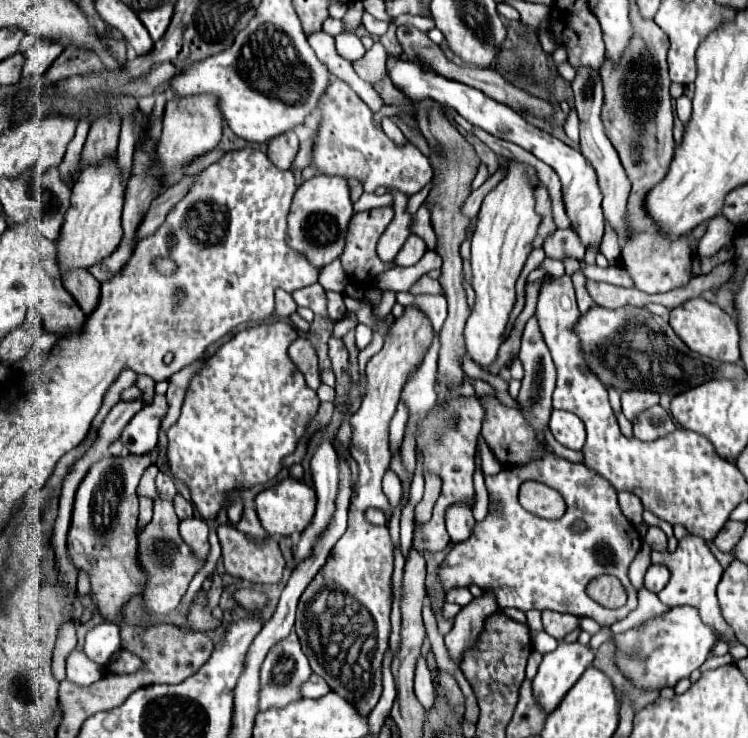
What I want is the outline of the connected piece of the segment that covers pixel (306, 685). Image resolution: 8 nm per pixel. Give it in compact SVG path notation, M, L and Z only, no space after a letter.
M310 675L310 679L300 685L302 697L310 697L310 699L318 699L318 697L326 695L328 691L330 691L330 687L328 687L326 681L324 681L322 677L318 677L318 675Z

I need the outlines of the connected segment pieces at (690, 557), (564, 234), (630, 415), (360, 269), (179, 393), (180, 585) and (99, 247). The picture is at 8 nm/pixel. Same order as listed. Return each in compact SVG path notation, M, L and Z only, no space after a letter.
M688 533L686 537L680 539L678 543L678 549L674 553L660 553L658 551L651 552L652 563L662 563L670 569L672 577L668 581L668 585L658 593L660 601L666 603L666 605L692 605L700 611L700 617L706 625L710 625L718 637L728 635L732 637L732 629L726 625L726 621L722 619L720 615L720 607L718 607L718 601L716 601L716 585L722 577L722 565L718 563L718 559L712 555L712 551L708 549L706 541L702 537L694 537L692 533Z
M556 229L556 233L546 237L544 251L546 251L546 257L552 257L552 259L564 259L564 257L584 259L586 247L582 245L580 235L576 231Z
M628 391L622 393L622 413L626 415L628 421L634 421L634 417L640 411L646 411L648 407L658 403L658 395L656 393L648 393L648 391Z
M392 207L370 209L370 211L356 213L356 215L352 217L352 221L350 221L350 233L348 233L348 237L346 237L346 249L344 249L342 257L340 257L340 263L342 263L342 267L344 267L344 273L348 275L348 279L350 279L352 283L356 283L356 285L360 285L360 287L370 285L370 283L376 281L376 277L378 277L380 273L384 273L386 269L396 267L394 261L386 263L386 261L382 261L382 259L378 257L378 253L376 253L378 239L380 239L380 235L386 231L386 227L388 227L388 223L392 221L392 217L394 217L394 209L392 209Z
M200 359L200 361L192 363L192 365L188 365L188 367L184 367L184 369L178 371L174 377L168 379L170 385L168 385L166 397L168 397L170 409L168 409L168 415L162 419L162 431L164 431L164 433L166 433L166 429L170 429L170 425L174 425L174 421L178 421L180 409L182 409L182 401L184 401L184 393L186 393L186 387L190 385L192 375L196 375L198 369L202 369L202 365L204 365L204 359Z
M160 471L156 477L156 487L160 491L160 499L154 501L154 517L138 533L138 563L146 575L146 585L142 591L146 613L164 617L172 609L176 609L178 601L182 599L182 595L188 589L188 583L200 571L200 567L204 567L204 561L194 557L194 551L190 549L190 545L186 545L182 541L182 537L178 533L180 519L172 507L172 497L177 493L174 477L170 473Z
M116 159L98 169L84 169L78 183L72 187L72 205L66 213L60 237L56 241L56 265L60 273L90 269L104 257L116 251L122 241L122 205L124 187L120 183L120 169Z

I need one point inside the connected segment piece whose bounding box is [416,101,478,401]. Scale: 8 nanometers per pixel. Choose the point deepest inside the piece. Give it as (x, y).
(454, 162)

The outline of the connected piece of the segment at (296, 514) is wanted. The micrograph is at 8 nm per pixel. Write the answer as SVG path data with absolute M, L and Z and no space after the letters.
M286 477L282 479L278 485L264 489L262 493L258 493L256 497L256 513L262 521L262 527L266 529L268 535L292 535L292 533L302 533L304 527L310 523L312 515L316 509L316 493L310 485Z

